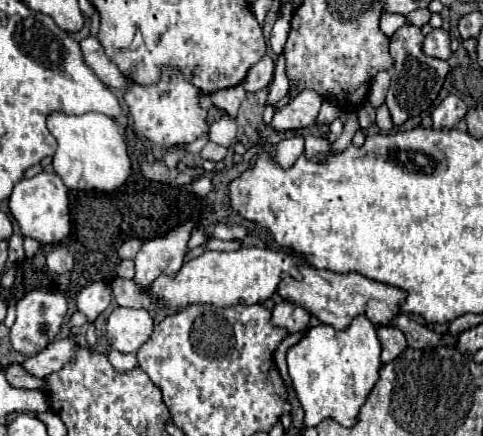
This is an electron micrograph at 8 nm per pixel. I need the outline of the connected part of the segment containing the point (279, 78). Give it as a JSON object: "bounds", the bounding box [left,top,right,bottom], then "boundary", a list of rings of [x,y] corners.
{"bounds":[267,53,290,105],"boundary":[[[282,53],[276,59],[274,78],[270,87],[267,103],[273,103],[273,105],[275,105],[279,99],[283,99],[283,97],[288,94],[289,88],[290,82],[286,75],[285,57]]]}

